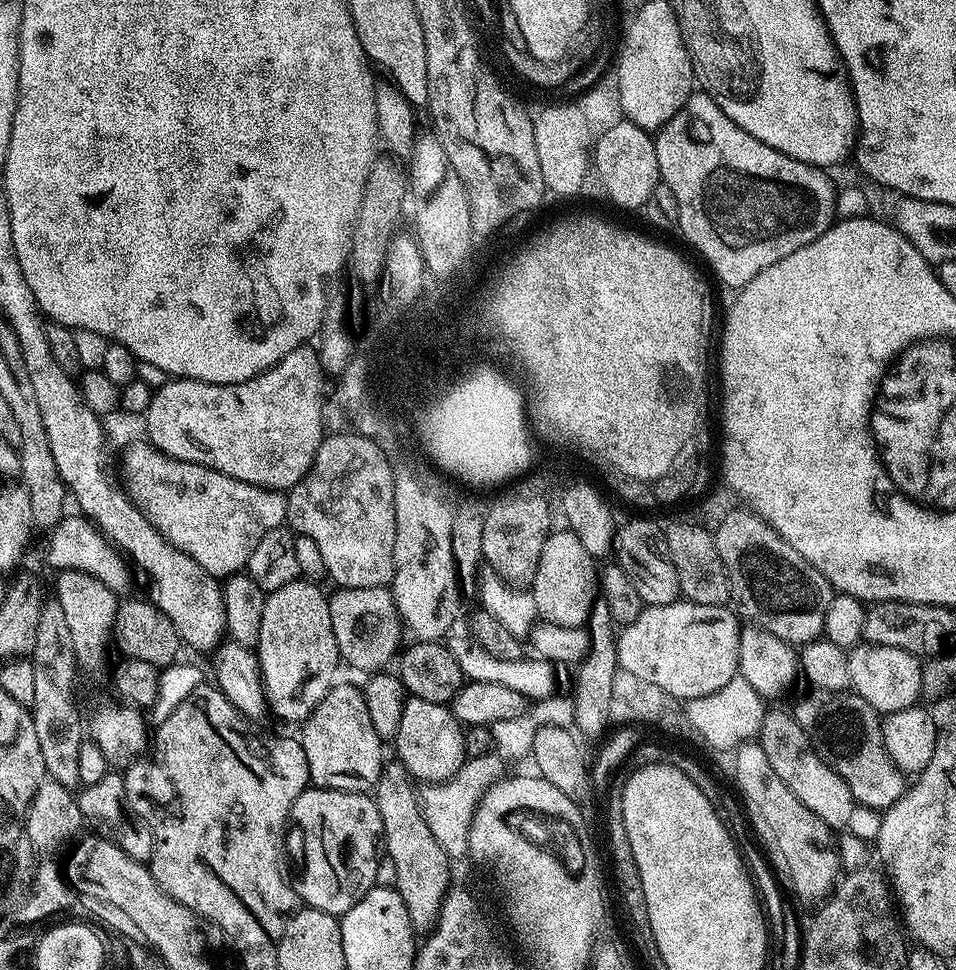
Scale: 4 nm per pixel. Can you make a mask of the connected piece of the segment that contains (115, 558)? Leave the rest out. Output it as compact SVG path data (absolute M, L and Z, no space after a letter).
M65 515L60 525L51 529L48 540L48 564L60 572L90 574L102 582L111 592L123 594L132 584L132 572L128 569L125 553L120 550L87 516Z

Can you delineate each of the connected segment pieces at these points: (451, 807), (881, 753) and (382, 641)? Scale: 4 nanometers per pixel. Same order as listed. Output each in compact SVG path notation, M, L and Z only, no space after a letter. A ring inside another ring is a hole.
M473 756L465 759L458 774L454 774L454 778L443 780L441 784L424 784L419 789L418 799L422 818L426 818L426 826L430 826L430 834L434 834L438 846L442 846L442 850L446 850L449 858L467 855L472 811L476 808L485 789L495 783L501 775L500 767L502 764L499 759Z
M812 690L809 693L805 700L798 701L794 707L798 726L802 726L804 732L816 739L816 753L840 775L846 786L850 786L850 794L857 805L886 810L898 802L906 787L906 776L896 769L890 754L886 754L886 746L882 742L881 713L851 690ZM835 732L836 736L832 736Z
M387 587L341 588L328 596L330 626L334 626L334 642L338 642L340 659L363 674L375 674L398 652L396 642L402 637L402 626L396 614L396 604Z

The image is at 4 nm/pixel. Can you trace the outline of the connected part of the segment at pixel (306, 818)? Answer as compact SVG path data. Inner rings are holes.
M309 786L305 788L302 794L298 794L296 800L293 800L291 819L294 821L295 827L297 824L297 826L304 831L304 873L300 876L300 884L298 880L299 899L309 908L317 908L337 918L343 916L344 913L350 911L371 888L376 887L376 875L378 874L378 866L382 859L384 827L382 826L382 814L378 814L378 806L376 805L375 799L373 799L368 792L347 792L346 790Z

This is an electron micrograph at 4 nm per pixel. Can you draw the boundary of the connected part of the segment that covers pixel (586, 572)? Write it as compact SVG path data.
M567 530L553 531L546 538L530 589L537 603L538 617L543 623L566 628L587 625L588 616L592 613L594 593L598 588L598 568L592 564L595 564L593 556L586 550L586 546L582 546L582 542L578 542L574 533Z

